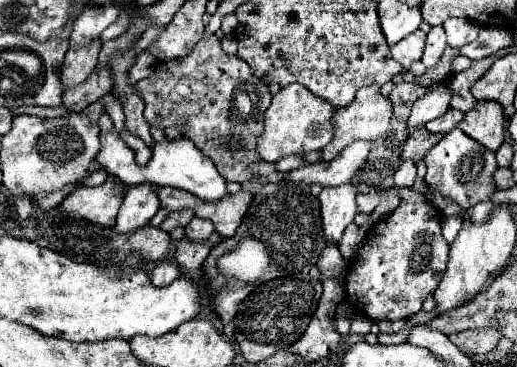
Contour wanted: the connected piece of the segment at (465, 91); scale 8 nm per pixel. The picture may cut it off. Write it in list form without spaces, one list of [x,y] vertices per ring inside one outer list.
[[[497,55],[473,61],[473,65],[469,69],[465,69],[461,73],[453,73],[449,77],[447,85],[451,89],[451,107],[453,109],[467,113],[477,105],[477,99],[471,95],[471,87],[475,81],[479,81],[489,71],[489,67],[493,65],[495,59],[497,59]]]

